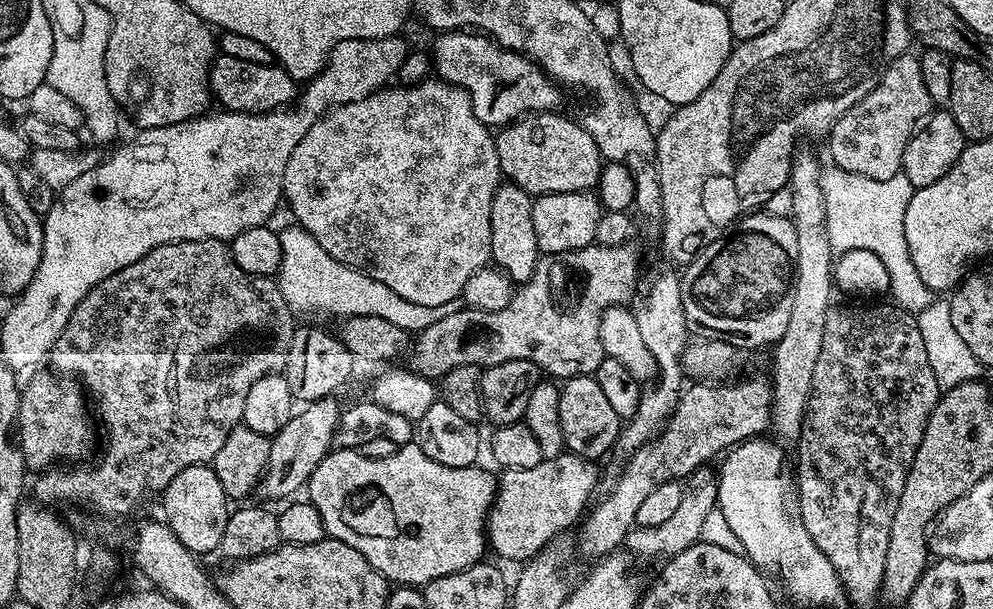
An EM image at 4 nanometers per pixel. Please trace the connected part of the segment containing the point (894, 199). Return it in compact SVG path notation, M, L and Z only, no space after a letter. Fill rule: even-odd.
M828 166L821 171L820 186L826 208L826 234L832 249L837 253L870 250L870 254L878 254L878 258L882 258L882 266L886 266L891 299L905 312L919 314L926 310L932 304L934 294L914 272L914 262L906 246L906 206L910 206L914 191L910 178L901 174L875 180ZM896 272L906 272L908 276L899 276Z

